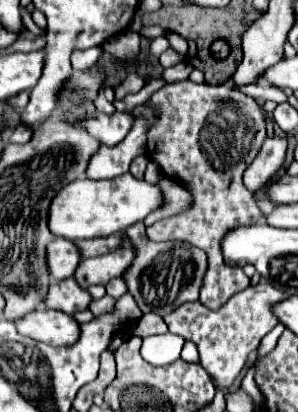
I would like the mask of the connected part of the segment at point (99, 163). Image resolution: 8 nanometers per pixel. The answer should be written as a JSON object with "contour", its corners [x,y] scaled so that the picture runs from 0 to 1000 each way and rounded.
{"contour":[[[460,257],[446,267],[446,282],[453,282],[453,301],[433,330],[419,330],[419,340],[406,340],[379,359],[339,354],[305,379],[299,403],[292,403],[292,432],[366,437],[366,432],[406,427],[433,413],[433,398],[446,393],[446,383],[487,369],[487,335],[493,335],[487,325],[493,325],[500,301],[513,296],[520,267],[493,257]]]}

